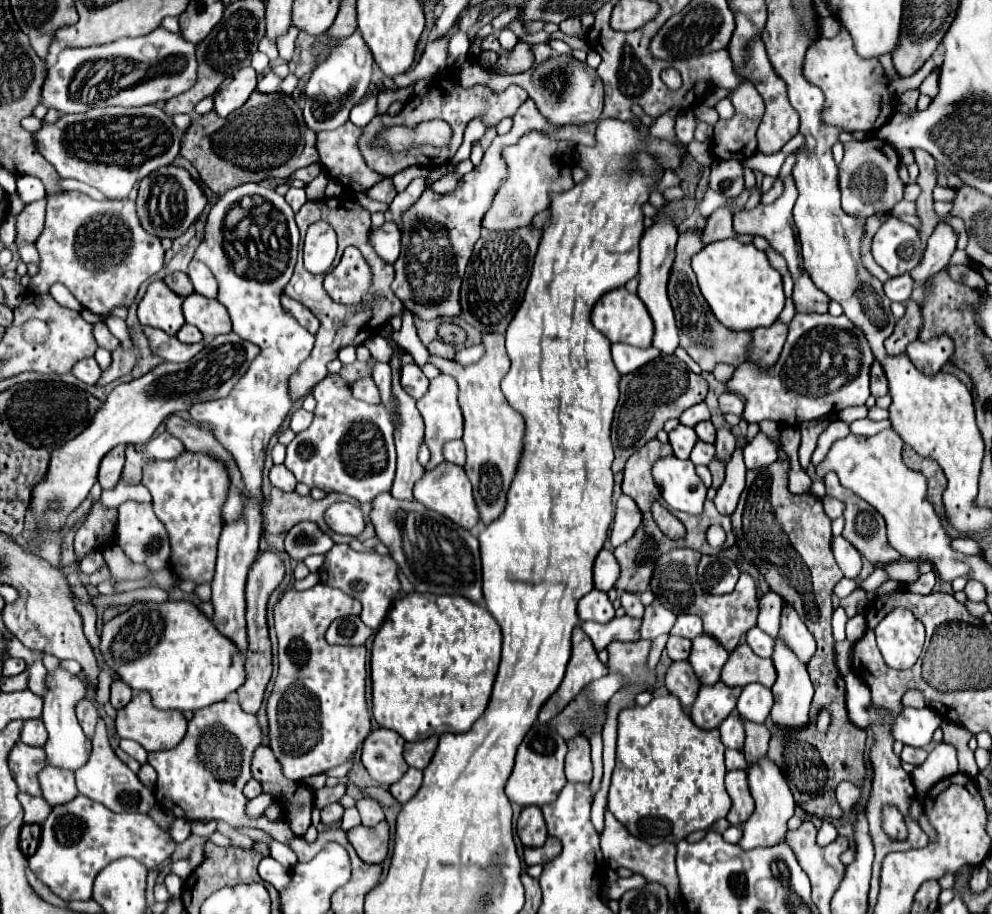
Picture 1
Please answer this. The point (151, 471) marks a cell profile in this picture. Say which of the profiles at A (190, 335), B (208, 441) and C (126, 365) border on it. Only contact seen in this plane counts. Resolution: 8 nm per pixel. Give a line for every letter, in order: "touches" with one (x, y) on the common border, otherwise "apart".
A: apart
B: touches (215, 457)
C: apart

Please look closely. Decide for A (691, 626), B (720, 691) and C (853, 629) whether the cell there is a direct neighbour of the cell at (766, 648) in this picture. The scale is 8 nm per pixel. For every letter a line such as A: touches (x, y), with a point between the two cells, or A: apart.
A: apart
B: apart
C: apart

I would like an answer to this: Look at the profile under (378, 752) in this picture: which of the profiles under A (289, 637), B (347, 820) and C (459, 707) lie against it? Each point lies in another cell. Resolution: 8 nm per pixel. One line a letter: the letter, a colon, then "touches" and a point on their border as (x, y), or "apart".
A: touches (363, 741)
B: apart
C: touches (393, 731)

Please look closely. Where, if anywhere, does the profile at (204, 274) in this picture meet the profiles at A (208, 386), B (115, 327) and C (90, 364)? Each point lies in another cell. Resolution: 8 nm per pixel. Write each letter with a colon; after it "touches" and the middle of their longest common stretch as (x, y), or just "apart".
A: apart
B: apart
C: apart

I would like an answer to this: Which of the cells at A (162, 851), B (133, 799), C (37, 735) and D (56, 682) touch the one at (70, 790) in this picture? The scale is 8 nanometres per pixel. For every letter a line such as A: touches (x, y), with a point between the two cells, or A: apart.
A: touches (67, 802)
B: touches (75, 783)
C: apart
D: touches (60, 767)

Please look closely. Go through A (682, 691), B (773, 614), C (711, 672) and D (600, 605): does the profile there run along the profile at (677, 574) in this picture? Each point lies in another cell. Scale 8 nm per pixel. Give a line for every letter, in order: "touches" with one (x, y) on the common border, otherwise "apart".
A: apart
B: touches (758, 610)
C: touches (717, 641)
D: apart

